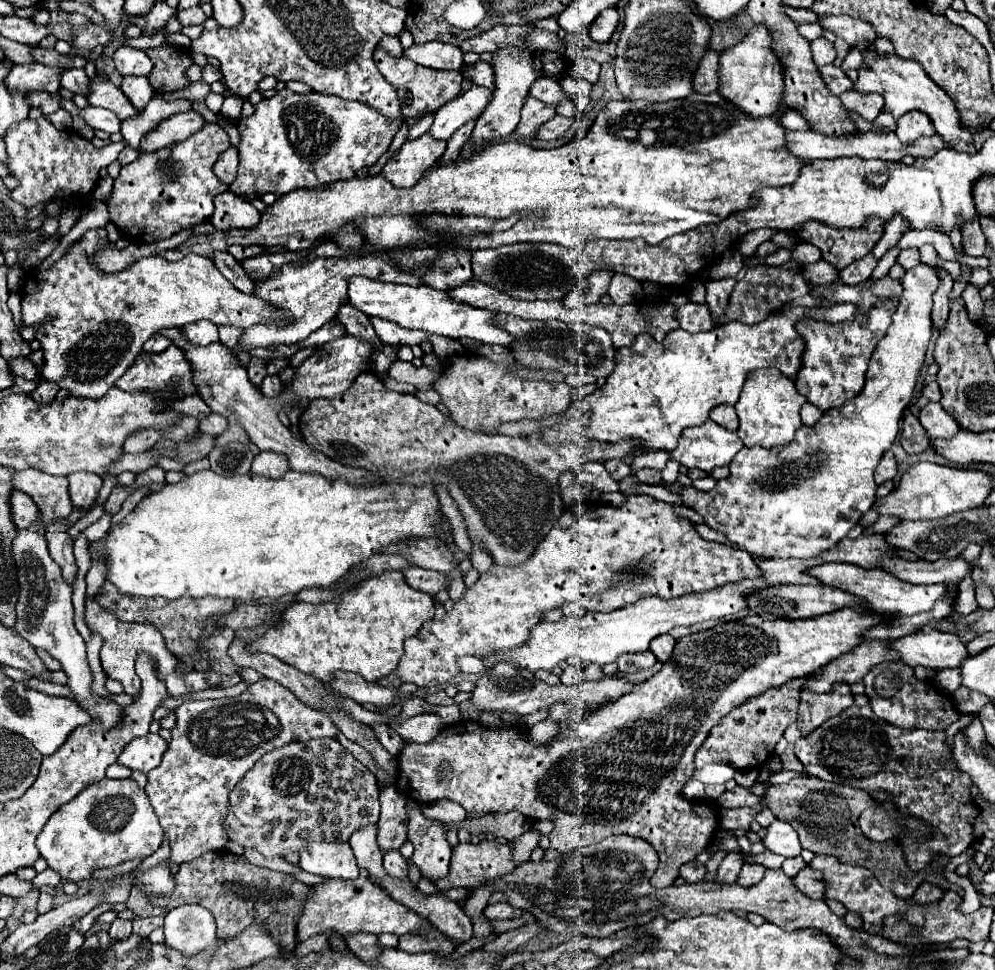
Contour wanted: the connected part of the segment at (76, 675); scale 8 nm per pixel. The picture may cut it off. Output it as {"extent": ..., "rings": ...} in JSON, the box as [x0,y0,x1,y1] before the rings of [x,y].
{"extent":[12,515,122,729],"rings":[[[42,515],[38,517],[36,525],[30,529],[20,529],[12,541],[12,557],[16,561],[18,571],[18,587],[20,597],[16,603],[16,625],[14,629],[30,641],[36,649],[46,649],[54,659],[62,663],[62,669],[68,675],[68,687],[78,697],[78,701],[84,705],[84,709],[92,717],[100,717],[104,729],[112,729],[118,725],[118,719],[122,715],[122,707],[110,701],[104,701],[102,697],[90,695],[90,667],[86,663],[86,645],[80,633],[74,627],[74,607],[72,607],[72,587],[62,579],[62,571],[58,563],[48,553],[46,537],[40,533],[42,527]]]}

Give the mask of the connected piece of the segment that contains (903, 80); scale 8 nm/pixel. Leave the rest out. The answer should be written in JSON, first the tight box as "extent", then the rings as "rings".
{"extent":[854,43,976,153],"rings":[[[858,43],[856,47],[860,49],[860,53],[864,57],[864,63],[858,69],[858,79],[854,83],[856,91],[882,95],[884,101],[886,101],[884,111],[892,113],[894,119],[902,117],[910,109],[918,109],[918,111],[926,113],[932,119],[932,123],[936,127],[936,133],[942,135],[942,139],[946,139],[946,143],[950,143],[952,149],[964,151],[964,153],[974,153],[976,151],[974,143],[972,143],[972,133],[968,133],[962,127],[952,99],[926,75],[926,71],[922,69],[920,63],[900,59],[898,55],[880,55],[872,43],[868,43],[868,45]]]}

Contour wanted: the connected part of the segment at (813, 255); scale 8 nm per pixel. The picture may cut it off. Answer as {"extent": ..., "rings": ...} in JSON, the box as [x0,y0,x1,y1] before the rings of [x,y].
{"extent":[792,243,822,265],"rings":[[[798,243],[794,249],[792,249],[792,259],[800,265],[810,265],[810,263],[816,263],[822,259],[822,253],[818,251],[818,247],[814,245],[808,245],[808,243]]]}

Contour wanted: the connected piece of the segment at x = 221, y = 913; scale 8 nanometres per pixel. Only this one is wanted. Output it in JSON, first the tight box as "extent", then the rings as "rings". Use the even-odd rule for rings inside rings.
{"extent":[146,851,312,951],"rings":[[[212,851],[200,855],[194,861],[182,863],[178,873],[174,875],[174,883],[176,887],[170,895],[146,893],[148,901],[168,911],[186,903],[198,903],[206,907],[216,919],[220,939],[234,937],[238,931],[246,929],[254,917],[258,917],[268,927],[268,931],[272,931],[272,937],[278,939],[288,951],[296,943],[296,923],[302,915],[302,903],[312,893],[310,885],[306,887],[292,875],[256,867],[242,855],[234,855],[230,851]]]}

